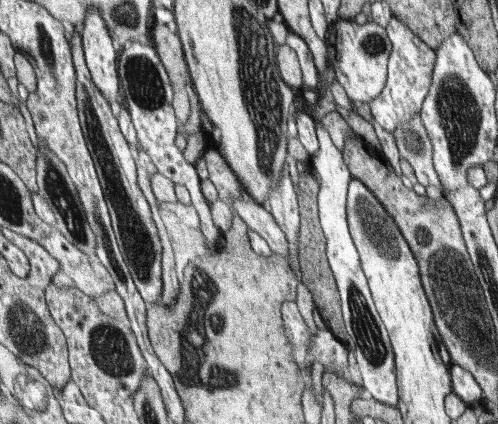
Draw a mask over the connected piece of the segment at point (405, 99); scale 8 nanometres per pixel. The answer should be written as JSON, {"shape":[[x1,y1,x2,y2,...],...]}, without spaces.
{"shape":[[397,18,390,19,386,30,393,43,392,56,388,62,388,80,382,92,369,105,376,122,388,133,392,133,396,128,402,128,416,113,421,114,422,101,428,94,432,79,436,52]]}

